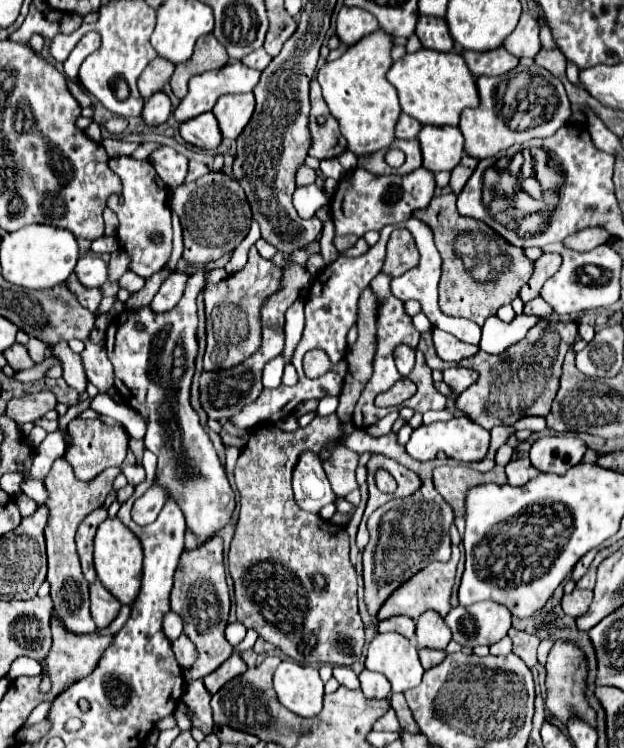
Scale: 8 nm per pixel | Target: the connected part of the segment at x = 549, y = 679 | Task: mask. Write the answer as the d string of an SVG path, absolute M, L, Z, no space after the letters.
M554 642L550 654L548 654L548 664L546 664L546 708L550 710L550 714L554 718L558 718L562 724L566 724L566 720L572 714L578 714L582 720L586 720L590 726L596 726L596 714L590 708L590 704L586 702L586 660L584 660L584 652L570 644L570 642Z

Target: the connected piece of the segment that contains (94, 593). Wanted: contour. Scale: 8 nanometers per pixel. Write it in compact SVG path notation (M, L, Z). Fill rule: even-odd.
M100 580L90 584L90 610L96 622L96 628L106 628L118 614L120 602L102 586Z

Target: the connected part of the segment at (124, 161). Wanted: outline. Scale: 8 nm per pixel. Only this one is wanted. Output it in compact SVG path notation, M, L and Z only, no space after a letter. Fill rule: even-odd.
M118 156L110 160L110 170L122 180L122 204L118 204L118 196L110 196L106 206L118 216L118 244L130 256L130 270L140 278L152 276L156 270L164 268L172 254L172 210L168 206L168 186L160 180L154 166L148 160L134 160L130 156ZM160 236L160 242L154 238Z

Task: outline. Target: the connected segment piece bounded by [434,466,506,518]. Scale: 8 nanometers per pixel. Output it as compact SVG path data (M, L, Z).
M438 466L434 470L434 486L442 498L454 508L456 518L464 518L464 498L472 486L496 482L506 484L504 466L494 466L494 470L482 474L468 466Z

